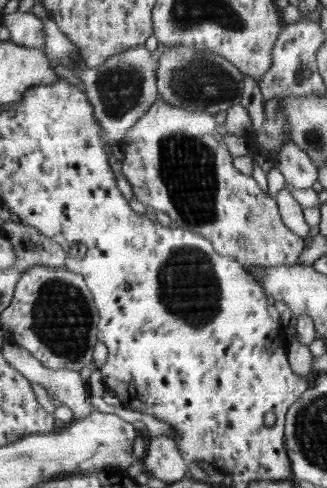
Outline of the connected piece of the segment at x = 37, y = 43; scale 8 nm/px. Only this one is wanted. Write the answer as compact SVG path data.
M15 11L4 15L4 26L10 33L8 40L19 46L45 50L45 31L41 18Z

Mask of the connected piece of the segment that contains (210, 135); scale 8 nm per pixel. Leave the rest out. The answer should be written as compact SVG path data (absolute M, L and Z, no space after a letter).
M159 99L127 132L124 138L127 141L125 144L125 157L123 159L122 173L127 174L127 182L132 187L134 197L141 202L145 207L153 207L154 210L166 213L172 220L172 224L184 230L191 230L197 234L201 234L207 238L213 245L216 246L218 252L222 255L235 257L240 263L245 266L259 265L261 267L269 266L295 266L300 262L301 253L304 252L306 240L297 236L284 224L281 214L279 214L279 206L277 206L276 198L271 198L263 192L263 188L259 186L259 182L251 176L241 174L235 166L233 166L233 156L229 152L227 142L223 140L223 136L217 132L217 120L215 115L208 112L190 111L178 106L173 106L171 103Z

